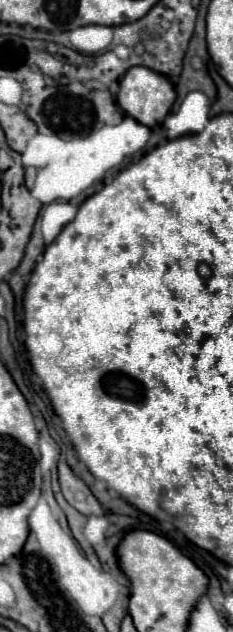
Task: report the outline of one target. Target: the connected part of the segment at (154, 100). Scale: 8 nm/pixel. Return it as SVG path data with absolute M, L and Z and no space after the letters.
M130 67L120 79L118 105L150 129L166 119L174 99L176 91L170 79L148 67Z

